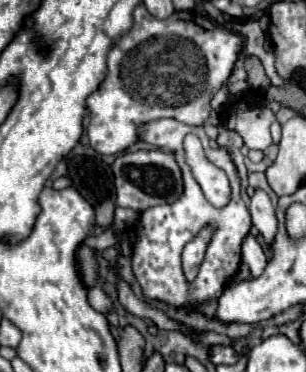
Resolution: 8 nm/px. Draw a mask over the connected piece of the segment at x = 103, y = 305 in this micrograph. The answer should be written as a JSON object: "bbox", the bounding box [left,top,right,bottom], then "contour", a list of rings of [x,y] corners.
{"bbox":[87,285,113,313],"contour":[[[95,285],[95,287],[87,289],[87,301],[95,311],[101,311],[101,313],[107,313],[107,311],[113,309],[113,305],[111,305],[109,297],[105,295],[105,291],[101,289],[101,285]]]}

